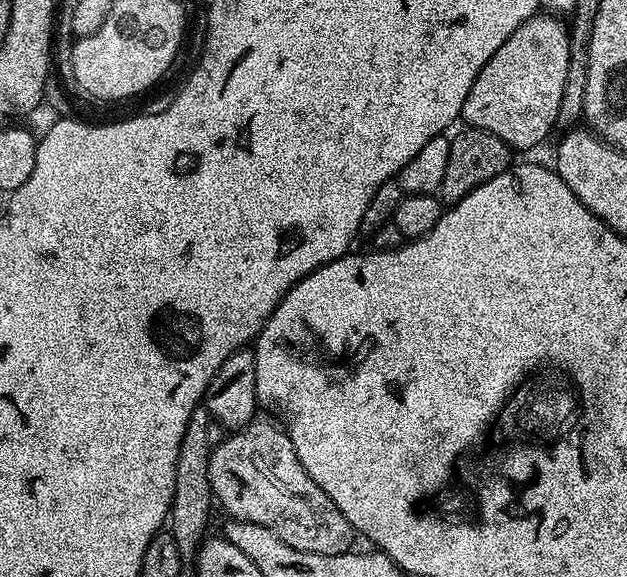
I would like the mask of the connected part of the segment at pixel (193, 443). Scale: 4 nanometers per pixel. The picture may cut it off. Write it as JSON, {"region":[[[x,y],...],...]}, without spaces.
{"region":[[[201,405],[190,413],[190,421],[186,421],[186,433],[182,433],[182,445],[178,453],[178,465],[174,477],[174,497],[170,512],[170,533],[180,550],[180,558],[192,561],[206,538],[204,530],[208,527],[208,514],[214,508],[214,496],[210,485],[210,457],[214,446],[212,439],[214,420],[207,407]]]}

